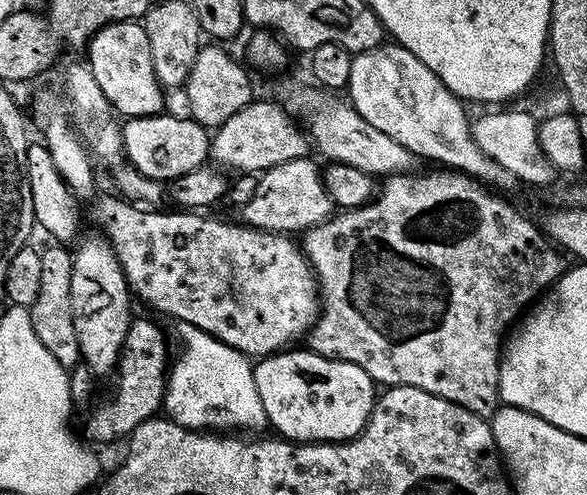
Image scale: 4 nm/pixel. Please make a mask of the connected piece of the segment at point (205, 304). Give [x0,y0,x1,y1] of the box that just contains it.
[95,193,321,359]

